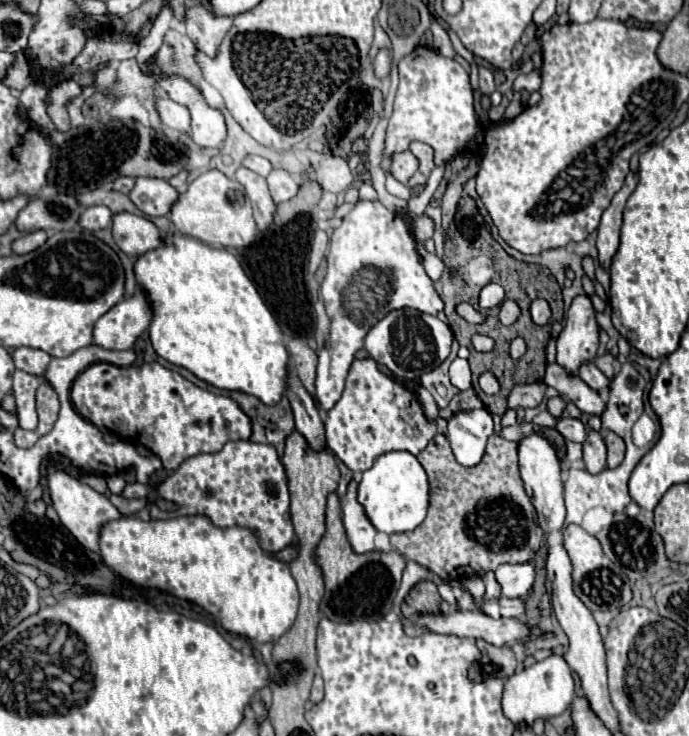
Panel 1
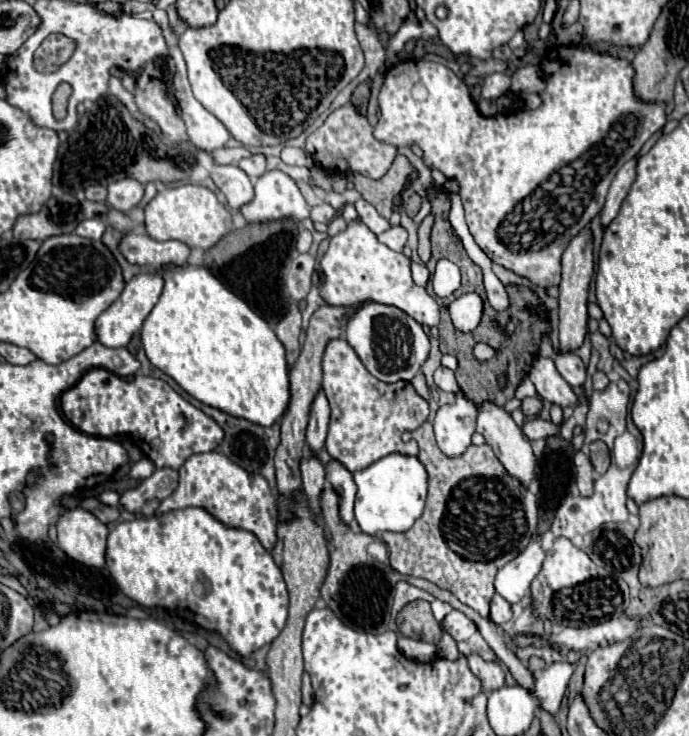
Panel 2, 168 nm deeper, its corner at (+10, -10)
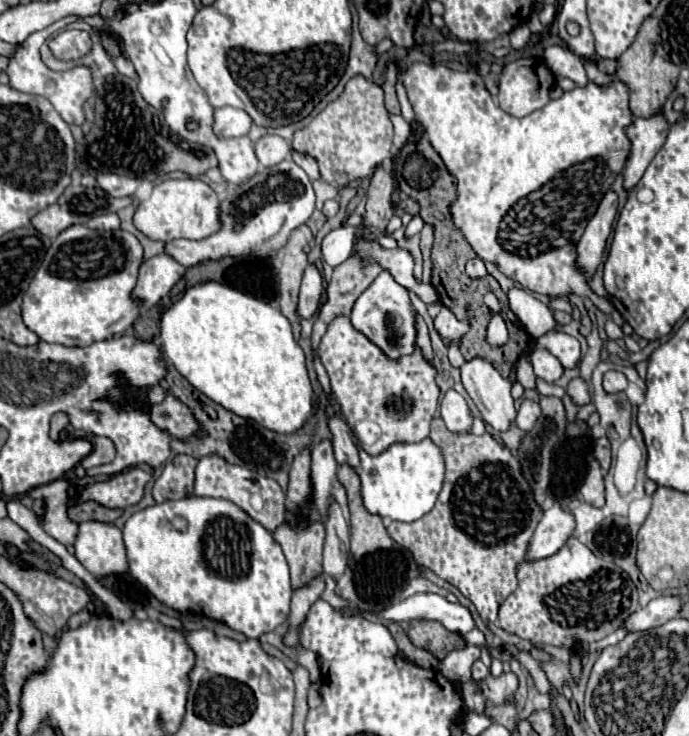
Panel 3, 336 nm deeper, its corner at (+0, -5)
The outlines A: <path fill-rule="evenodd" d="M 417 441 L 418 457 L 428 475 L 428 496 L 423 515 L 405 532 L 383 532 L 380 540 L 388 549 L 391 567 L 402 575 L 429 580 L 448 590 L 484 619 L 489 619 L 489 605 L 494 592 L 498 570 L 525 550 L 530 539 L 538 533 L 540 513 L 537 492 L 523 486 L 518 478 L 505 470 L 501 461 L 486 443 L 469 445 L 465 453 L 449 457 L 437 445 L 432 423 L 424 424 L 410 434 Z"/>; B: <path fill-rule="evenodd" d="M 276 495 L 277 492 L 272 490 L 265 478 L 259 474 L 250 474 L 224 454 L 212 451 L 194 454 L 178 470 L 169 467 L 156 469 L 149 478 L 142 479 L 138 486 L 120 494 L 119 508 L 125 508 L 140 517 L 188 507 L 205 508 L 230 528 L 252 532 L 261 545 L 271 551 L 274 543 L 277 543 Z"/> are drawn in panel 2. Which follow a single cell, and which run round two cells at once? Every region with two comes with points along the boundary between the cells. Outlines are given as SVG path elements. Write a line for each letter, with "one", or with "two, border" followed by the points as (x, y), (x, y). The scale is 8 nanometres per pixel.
A: one
B: two, border (178, 470), (176, 487), (159, 504), (155, 512), (156, 514)

